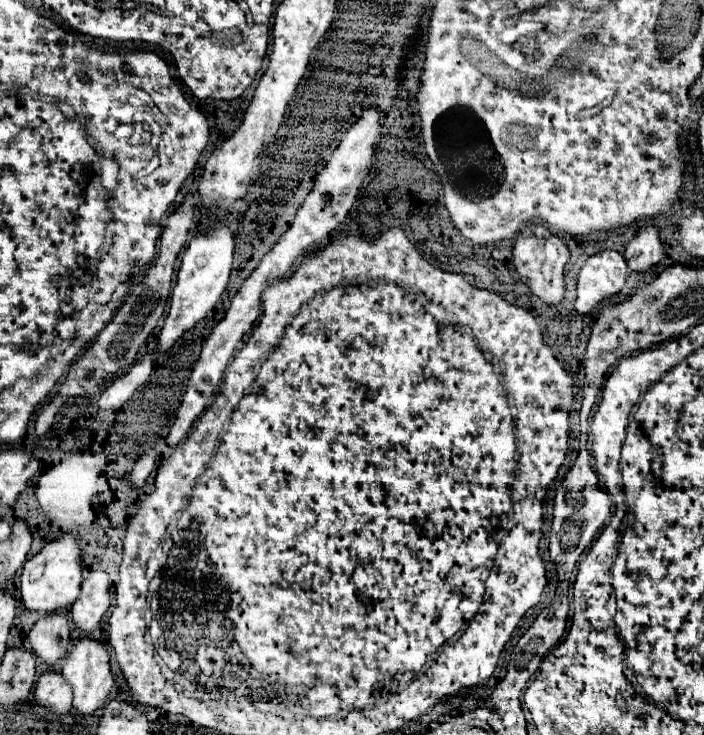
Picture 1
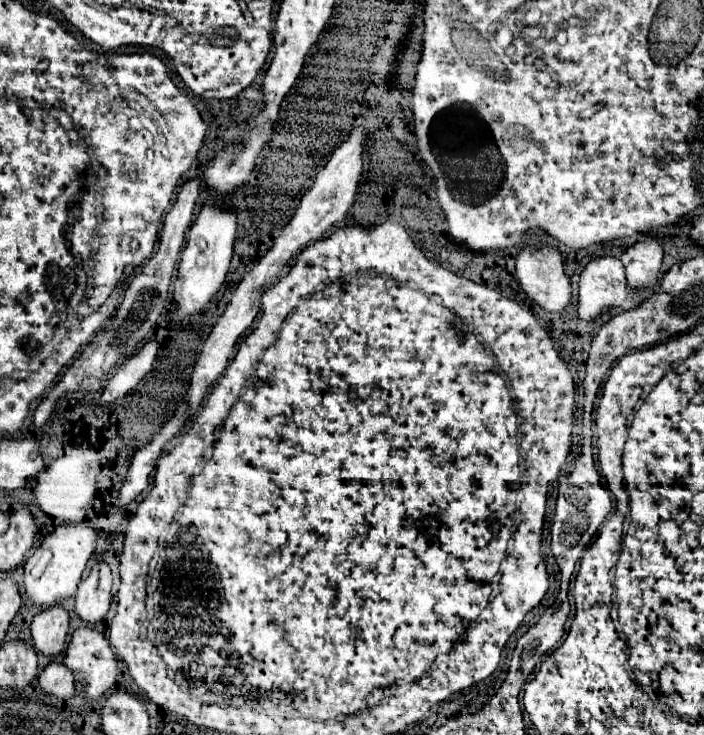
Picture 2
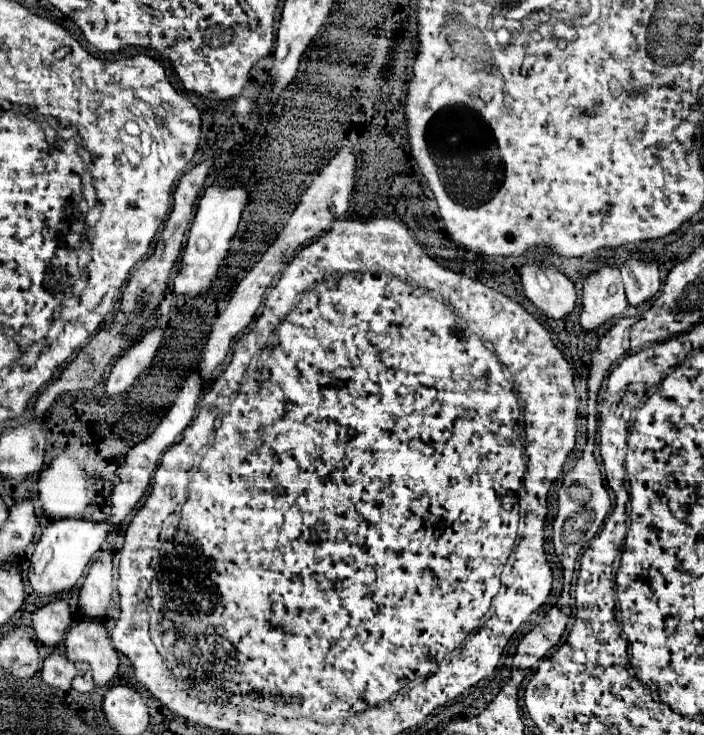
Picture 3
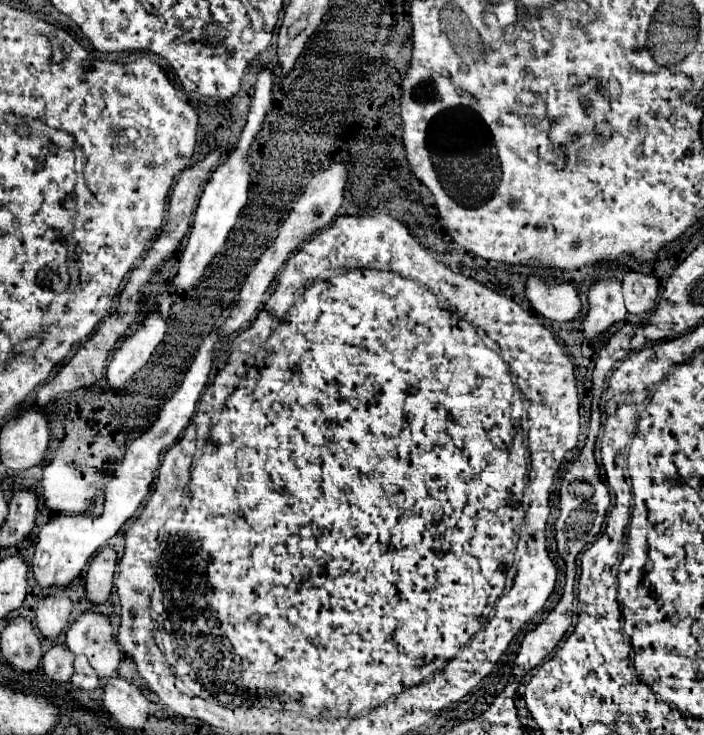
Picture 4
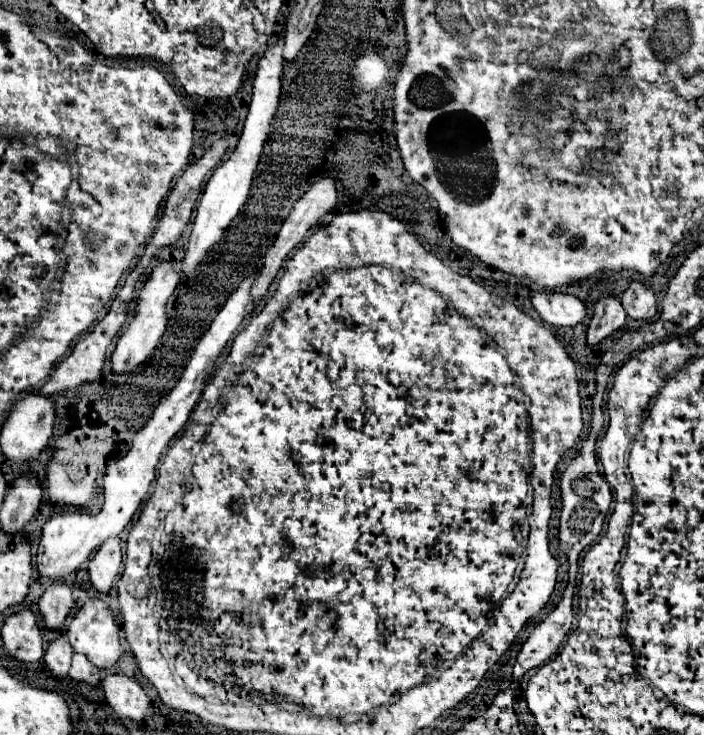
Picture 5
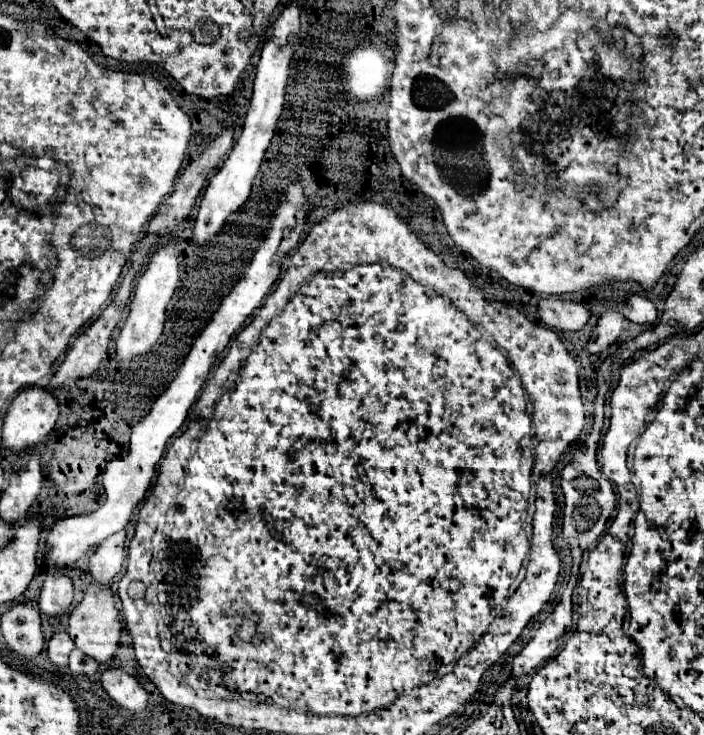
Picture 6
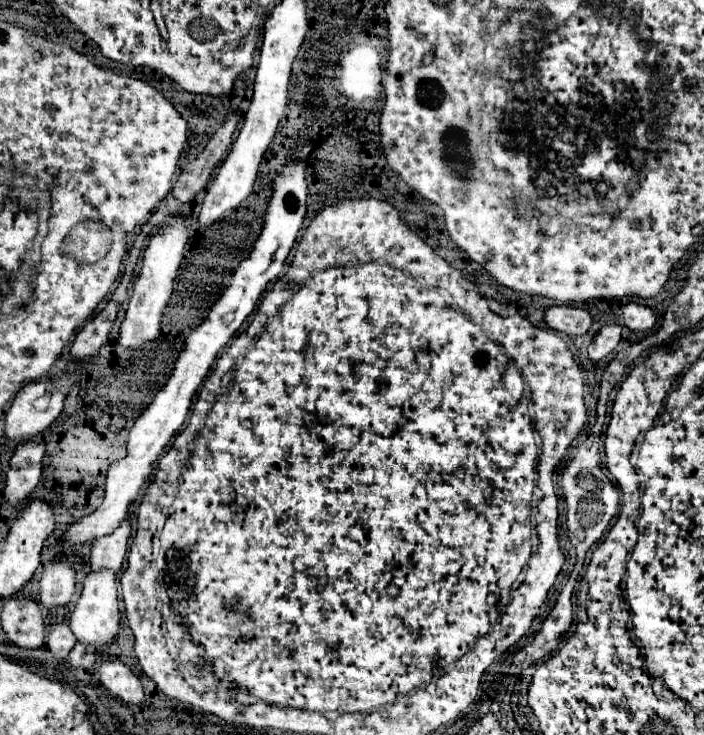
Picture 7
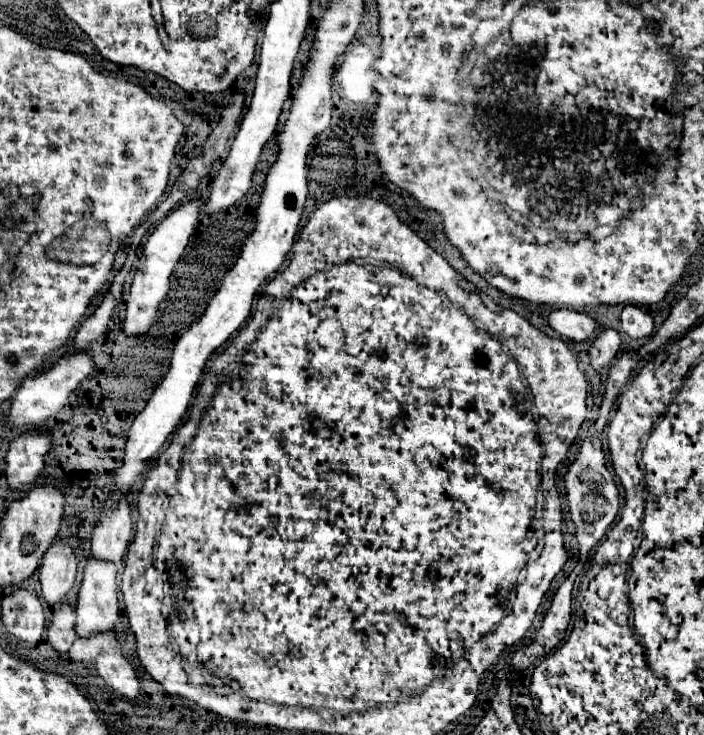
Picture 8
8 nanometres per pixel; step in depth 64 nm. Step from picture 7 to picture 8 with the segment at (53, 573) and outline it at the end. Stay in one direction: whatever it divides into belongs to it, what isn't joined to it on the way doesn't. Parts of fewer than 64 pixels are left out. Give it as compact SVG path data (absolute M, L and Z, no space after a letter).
M54 542L44 554L38 572L42 598L48 606L62 604L76 580L76 556L72 548L64 542Z

